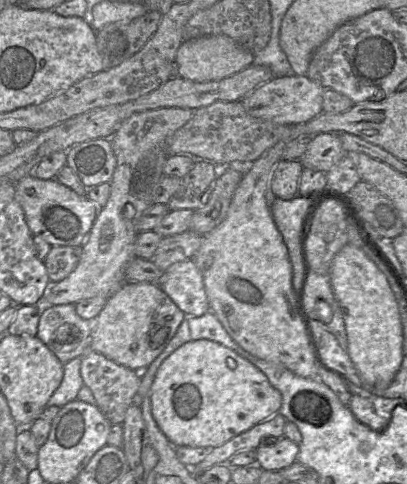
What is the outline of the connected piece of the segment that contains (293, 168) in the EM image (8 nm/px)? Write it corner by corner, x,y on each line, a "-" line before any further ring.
281,159
276,165
271,189
277,198
290,200
299,196
299,181
304,167
299,160

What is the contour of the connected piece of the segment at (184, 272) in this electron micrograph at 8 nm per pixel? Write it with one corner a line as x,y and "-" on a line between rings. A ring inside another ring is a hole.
193,259
171,265
157,284
187,317
202,316
210,310
203,277

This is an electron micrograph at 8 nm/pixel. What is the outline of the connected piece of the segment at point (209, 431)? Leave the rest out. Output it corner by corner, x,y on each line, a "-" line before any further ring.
208,339
190,340
157,370
149,397
158,427
174,447
216,448
279,413
281,393
250,361

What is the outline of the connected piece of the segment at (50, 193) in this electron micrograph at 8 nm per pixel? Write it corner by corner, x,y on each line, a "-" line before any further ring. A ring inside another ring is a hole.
28,175
15,183
15,198
22,207
27,225
33,235
41,236
51,246
82,246
98,215
99,207
87,195
79,195
57,179
42,180

